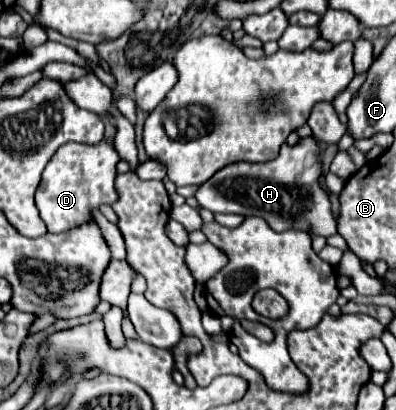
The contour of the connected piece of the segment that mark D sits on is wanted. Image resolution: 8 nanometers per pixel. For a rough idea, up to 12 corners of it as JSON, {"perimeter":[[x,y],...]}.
{"perimeter":[[113,137],[65,143],[35,203],[49,233],[117,201]]}

